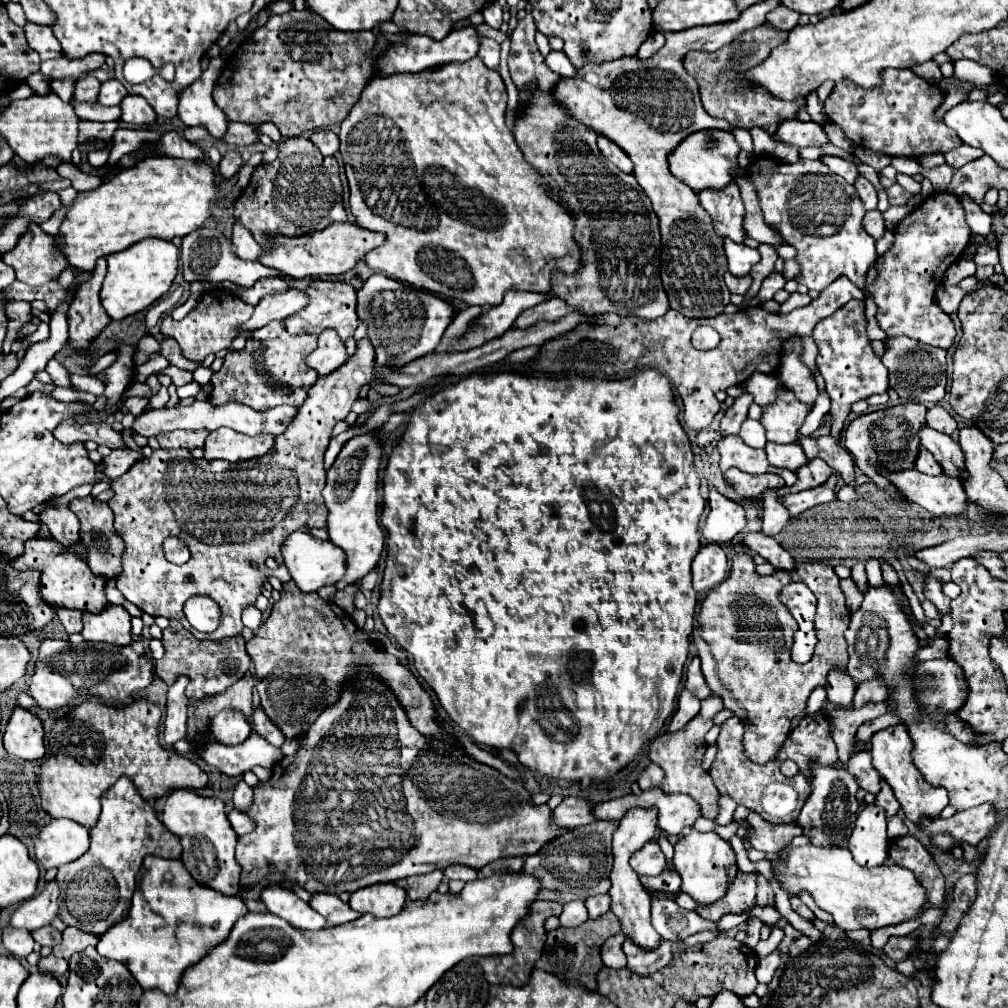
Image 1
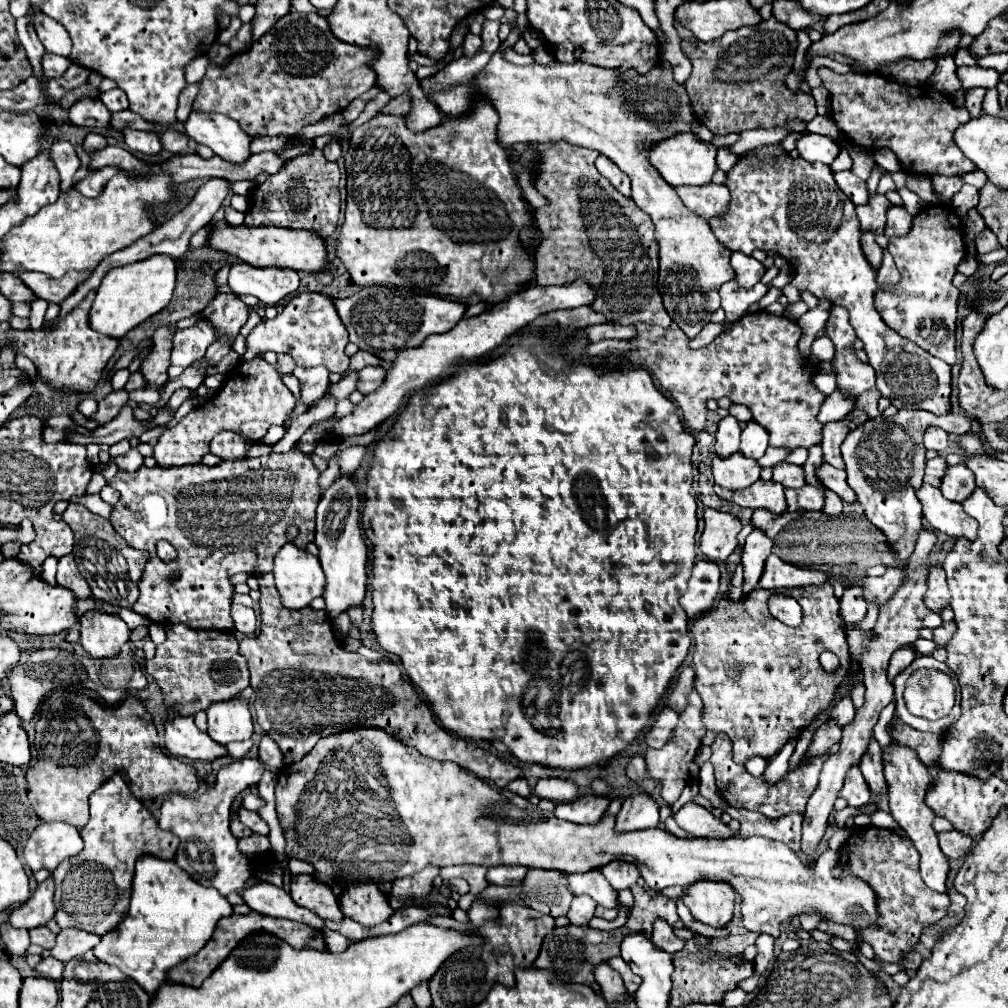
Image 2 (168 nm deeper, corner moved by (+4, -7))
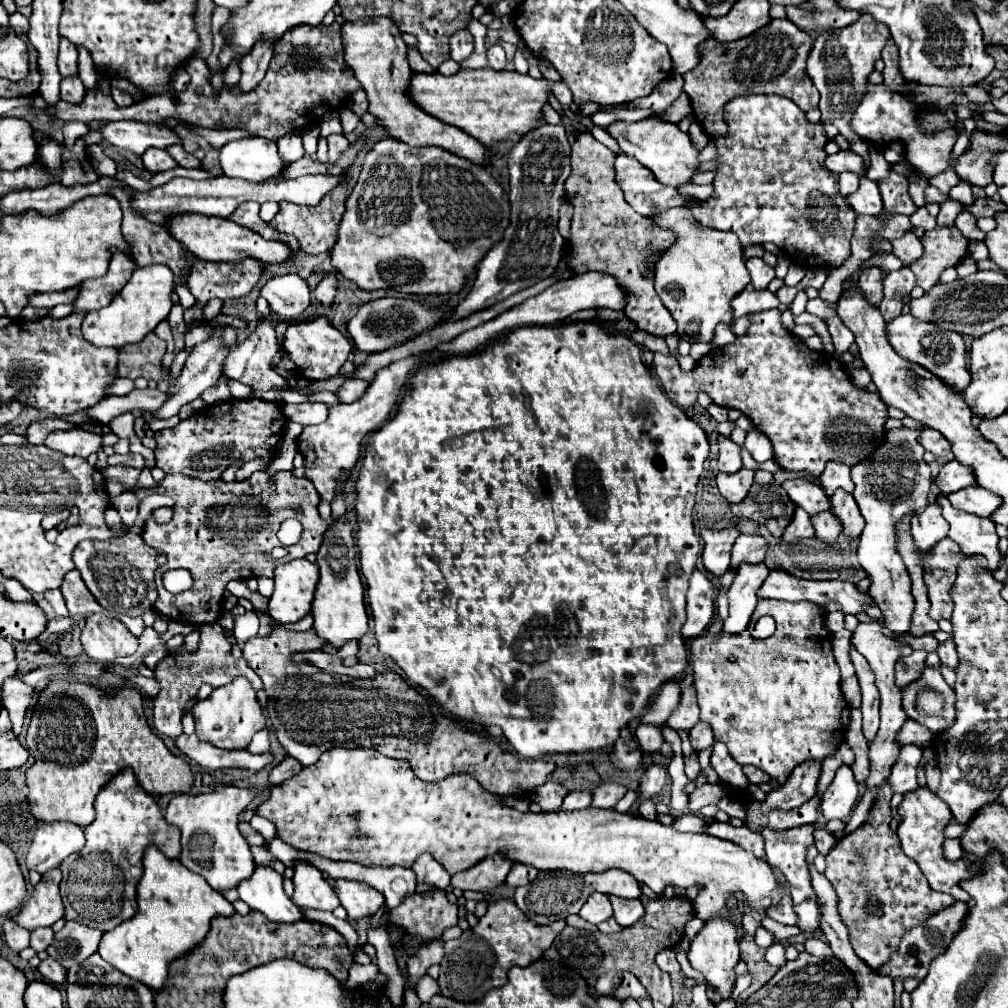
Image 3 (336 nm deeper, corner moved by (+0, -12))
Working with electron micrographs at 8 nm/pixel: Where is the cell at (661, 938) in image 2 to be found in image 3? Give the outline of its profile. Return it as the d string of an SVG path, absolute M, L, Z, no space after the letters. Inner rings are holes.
M664 949L656 955L656 965L666 971L666 973L678 973L680 971L680 963L676 961L676 951L674 949Z

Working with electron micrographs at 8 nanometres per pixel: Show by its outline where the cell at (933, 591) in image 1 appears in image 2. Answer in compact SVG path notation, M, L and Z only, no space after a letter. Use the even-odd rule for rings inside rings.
M944 622L940 628L934 630L934 642L936 642L940 648L946 648L950 636L954 634L954 628L956 628L954 622Z

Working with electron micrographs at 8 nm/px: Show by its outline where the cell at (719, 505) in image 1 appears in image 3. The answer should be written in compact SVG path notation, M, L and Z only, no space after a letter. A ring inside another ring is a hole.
M730 525L726 529L708 529L708 527L700 529L700 537L704 539L702 561L710 573L720 577L728 571L732 545L738 535L740 535L740 531L736 525Z

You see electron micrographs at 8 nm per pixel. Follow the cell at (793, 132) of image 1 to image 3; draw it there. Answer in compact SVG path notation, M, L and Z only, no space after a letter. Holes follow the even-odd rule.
M846 149L846 151L838 151L834 155L826 155L824 159L824 167L836 175L844 173L844 171L854 171L858 175L864 175L864 163L862 157L856 155L854 151Z

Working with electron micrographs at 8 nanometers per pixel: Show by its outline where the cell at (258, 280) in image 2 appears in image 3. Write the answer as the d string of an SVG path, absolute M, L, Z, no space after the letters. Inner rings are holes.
M274 275L262 287L260 295L280 319L298 319L310 305L308 283L298 275Z

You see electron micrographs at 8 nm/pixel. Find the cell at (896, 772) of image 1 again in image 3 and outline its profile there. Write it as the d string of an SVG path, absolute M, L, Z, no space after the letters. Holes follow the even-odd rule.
M918 787L916 791L910 791L904 795L902 803L898 805L898 815L902 817L900 819L900 825L898 825L898 837L900 837L900 843L902 843L902 849L908 857L912 857L918 867L922 869L922 873L926 875L930 887L934 891L940 891L940 893L948 893L952 895L956 901L970 901L970 895L966 891L960 889L960 881L962 879L970 879L978 873L968 869L968 861L962 859L962 861L956 861L956 863L950 863L942 857L942 841L944 841L944 835L942 835L942 829L948 825L952 813L948 809L948 805L934 793L930 791L928 787Z

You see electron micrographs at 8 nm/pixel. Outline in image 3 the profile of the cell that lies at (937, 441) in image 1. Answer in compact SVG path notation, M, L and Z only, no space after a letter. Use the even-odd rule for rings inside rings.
M966 487L948 495L954 509L974 513L978 517L990 517L990 513L1000 505L1000 497L982 487Z

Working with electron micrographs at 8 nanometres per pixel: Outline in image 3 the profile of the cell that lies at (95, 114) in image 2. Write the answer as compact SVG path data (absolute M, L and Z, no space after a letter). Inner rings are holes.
M110 121L100 127L102 139L118 149L142 155L148 147L168 147L178 143L178 135L166 125L146 125L138 121Z

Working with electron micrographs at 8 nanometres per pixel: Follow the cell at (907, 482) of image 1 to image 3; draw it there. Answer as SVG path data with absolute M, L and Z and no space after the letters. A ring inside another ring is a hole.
M946 495L936 497L942 517L950 523L948 537L956 541L964 555L984 555L986 567L992 571L998 567L998 535L994 523L984 517L974 517L972 513L962 513L950 505Z

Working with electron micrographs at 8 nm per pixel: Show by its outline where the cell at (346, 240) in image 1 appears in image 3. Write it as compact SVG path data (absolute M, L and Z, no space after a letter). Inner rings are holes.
M190 213L190 217L178 217L174 225L168 229L174 239L178 239L190 253L194 253L202 261L214 261L214 263L240 263L244 259L256 259L266 265L280 265L280 263L294 263L296 257L290 247L282 241L266 241L256 231L236 225L230 219L222 217L202 217L198 213Z

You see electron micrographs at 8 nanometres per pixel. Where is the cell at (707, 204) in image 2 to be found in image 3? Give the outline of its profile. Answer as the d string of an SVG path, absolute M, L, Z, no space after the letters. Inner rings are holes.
M620 153L614 161L616 181L624 193L628 205L644 217L654 213L652 207L674 207L674 205L688 205L688 203L702 203L698 197L682 195L676 187L668 187L656 181L656 177L632 157Z

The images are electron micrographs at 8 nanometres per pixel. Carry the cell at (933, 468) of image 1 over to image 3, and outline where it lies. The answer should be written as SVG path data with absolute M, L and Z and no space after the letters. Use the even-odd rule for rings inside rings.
M956 459L948 461L940 469L940 473L936 475L934 483L938 485L938 489L944 495L950 495L950 493L954 493L958 489L964 489L964 487L970 487L970 485L976 485L974 475L970 475L970 469L966 469L964 465L960 465Z

